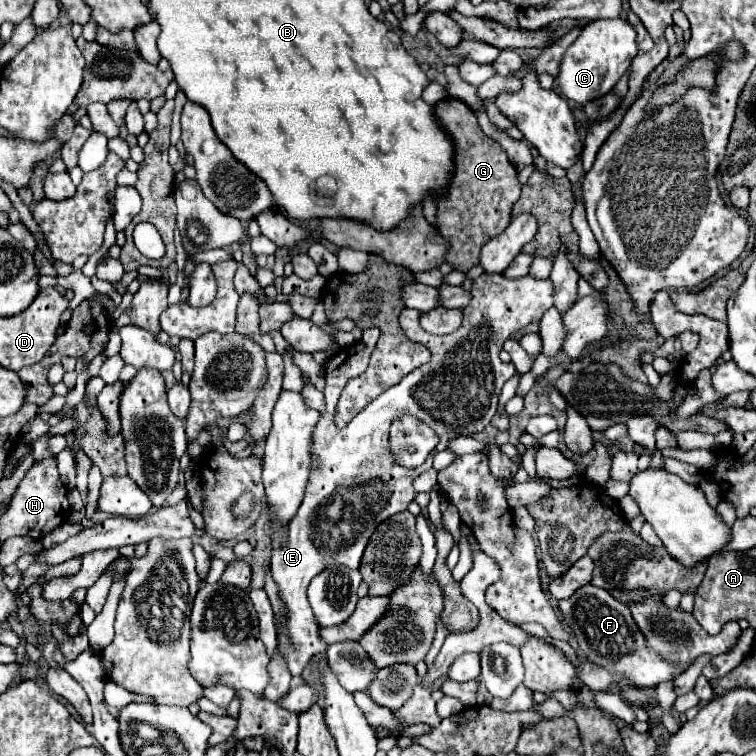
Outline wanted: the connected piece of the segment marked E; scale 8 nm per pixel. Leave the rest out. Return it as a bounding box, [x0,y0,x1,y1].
[271,274,553,676]

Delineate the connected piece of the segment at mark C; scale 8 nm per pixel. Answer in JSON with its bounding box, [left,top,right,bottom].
[557,18,637,104]

